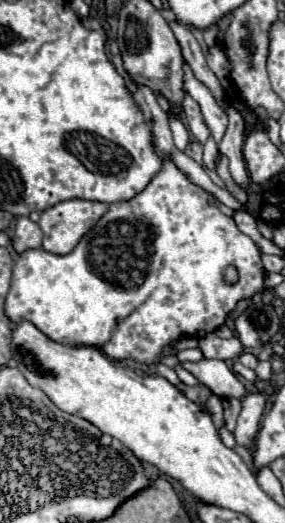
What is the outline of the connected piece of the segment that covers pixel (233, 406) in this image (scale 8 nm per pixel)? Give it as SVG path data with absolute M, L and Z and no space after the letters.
M226 398L222 400L222 406L224 406L224 420L226 420L226 430L232 432L234 426L236 426L236 418L238 418L238 412L240 412L240 400L236 398Z

